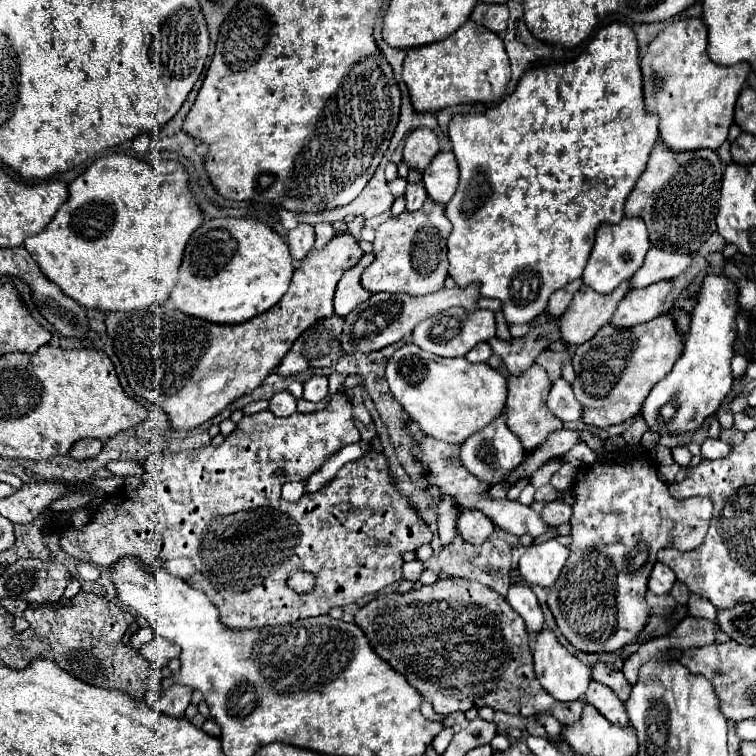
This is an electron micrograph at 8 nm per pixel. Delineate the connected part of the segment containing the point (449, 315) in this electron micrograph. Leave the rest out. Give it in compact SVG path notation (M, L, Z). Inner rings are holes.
M452 307L448 311L442 311L440 315L434 315L430 319L424 319L416 325L412 333L412 341L440 357L464 357L476 343L488 341L496 335L496 323L492 311L464 311L462 307Z

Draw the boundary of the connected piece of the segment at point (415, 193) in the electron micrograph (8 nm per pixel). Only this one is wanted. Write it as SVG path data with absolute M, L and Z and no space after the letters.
M408 183L406 195L404 195L404 199L406 199L406 211L416 211L416 209L420 209L420 207L424 205L426 197L428 197L428 195L426 195L422 183Z

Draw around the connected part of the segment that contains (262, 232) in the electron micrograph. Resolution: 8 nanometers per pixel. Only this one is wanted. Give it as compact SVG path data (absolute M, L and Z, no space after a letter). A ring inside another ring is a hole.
M208 219L192 233L180 279L170 293L178 311L218 325L238 325L274 307L292 281L288 245L258 219Z

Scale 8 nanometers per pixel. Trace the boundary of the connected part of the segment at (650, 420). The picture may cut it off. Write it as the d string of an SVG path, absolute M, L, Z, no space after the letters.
M706 275L702 291L698 293L698 305L692 311L690 331L686 335L684 353L676 361L674 369L652 387L642 405L642 417L650 431L656 435L692 435L702 429L710 415L714 415L720 403L726 399L732 387L730 361L734 357L732 345L736 341L736 315L738 315L738 289L722 275Z

